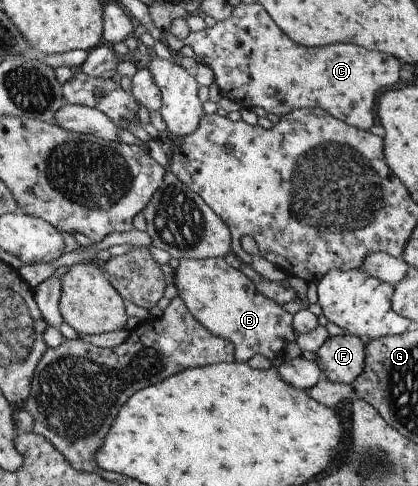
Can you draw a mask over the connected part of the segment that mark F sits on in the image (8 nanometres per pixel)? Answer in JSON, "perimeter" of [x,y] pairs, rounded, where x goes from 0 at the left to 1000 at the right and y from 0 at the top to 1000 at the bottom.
{"perimeter":[[[837,683],[818,691],[789,691],[761,718],[766,751],[778,763],[770,763],[770,776],[840,790],[871,759],[876,712],[861,693]]]}

